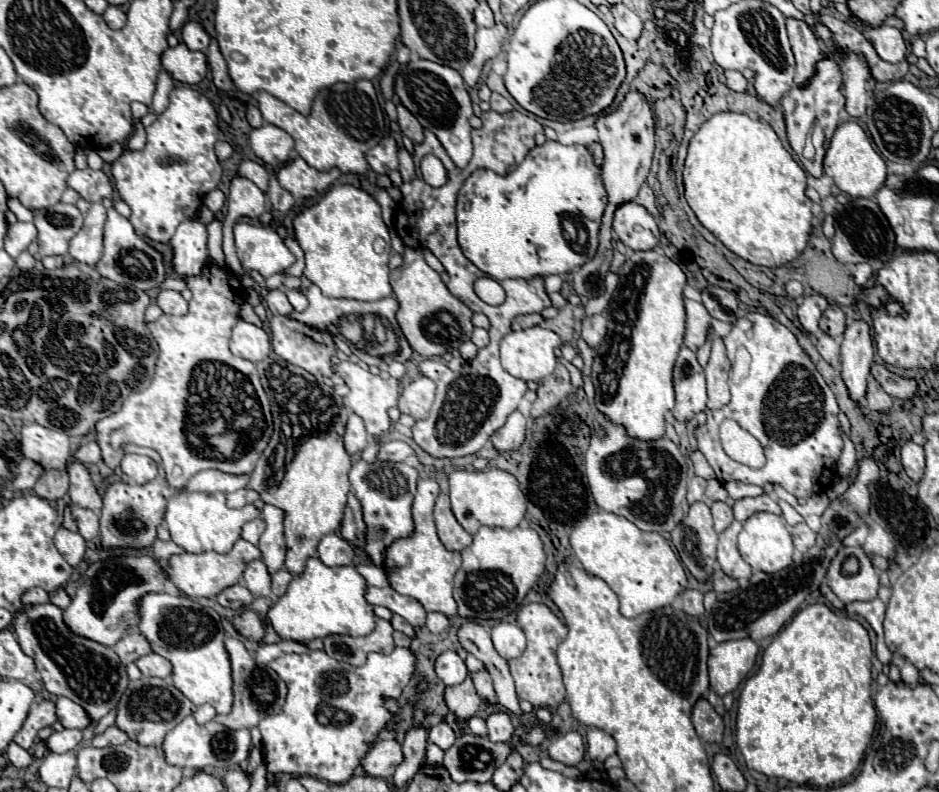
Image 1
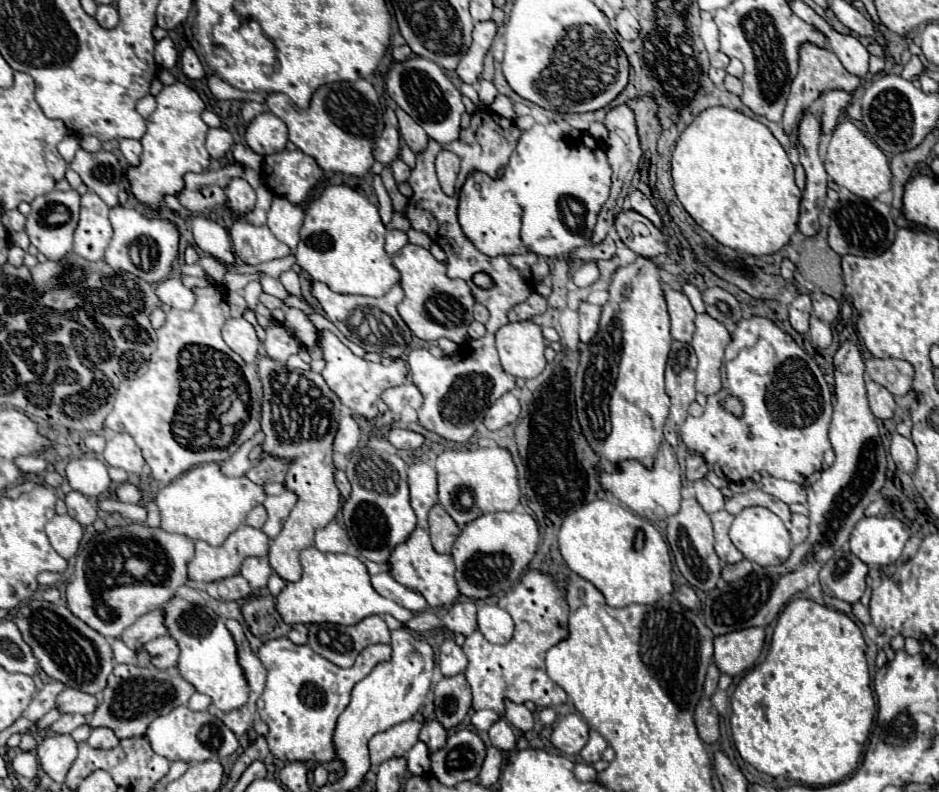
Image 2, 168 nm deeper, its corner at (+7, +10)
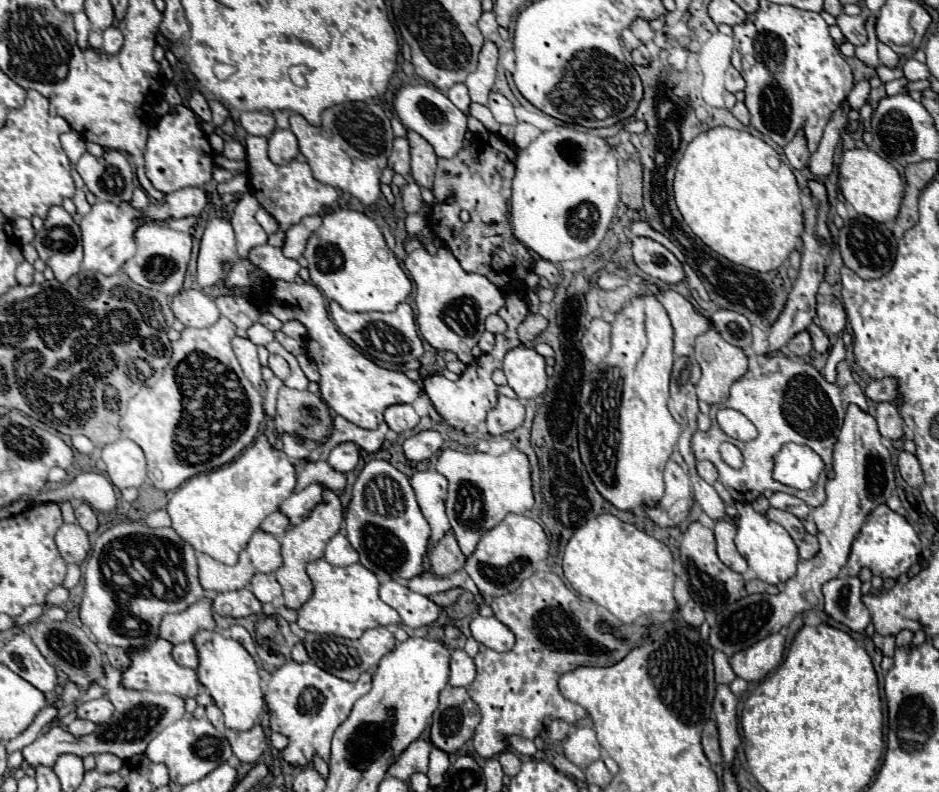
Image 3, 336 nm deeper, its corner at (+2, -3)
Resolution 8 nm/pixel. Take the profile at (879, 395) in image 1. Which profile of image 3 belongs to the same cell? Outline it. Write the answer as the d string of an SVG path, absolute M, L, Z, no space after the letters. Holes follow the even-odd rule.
M884 402L876 406L876 422L878 422L878 430L884 438L888 440L900 440L902 434L902 416L898 412L898 408L892 402Z

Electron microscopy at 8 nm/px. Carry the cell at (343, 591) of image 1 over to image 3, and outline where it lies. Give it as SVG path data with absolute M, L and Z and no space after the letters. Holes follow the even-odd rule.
M316 560L306 566L306 572L314 582L314 594L298 610L298 626L302 630L318 634L334 634L344 638L360 638L368 628L400 622L396 610L380 600L378 596L380 582L376 574L364 568L360 562L346 568L336 568L326 560Z

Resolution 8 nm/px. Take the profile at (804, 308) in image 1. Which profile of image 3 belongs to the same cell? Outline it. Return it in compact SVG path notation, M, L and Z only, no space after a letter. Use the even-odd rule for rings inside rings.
M800 332L800 336L794 336L794 338L788 342L788 350L790 350L794 356L806 356L806 354L812 350L812 340L810 340L808 332Z

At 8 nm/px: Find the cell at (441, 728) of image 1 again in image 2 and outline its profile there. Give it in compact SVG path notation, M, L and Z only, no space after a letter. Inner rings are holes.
M431 719L431 721L423 723L419 739L423 743L427 743L429 751L437 751L439 747L443 747L443 743L447 739L447 731L445 731L445 727L437 719Z

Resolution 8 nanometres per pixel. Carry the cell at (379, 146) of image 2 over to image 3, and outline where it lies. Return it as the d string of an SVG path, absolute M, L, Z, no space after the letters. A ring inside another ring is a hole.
M396 138L392 154L388 158L388 166L394 168L394 172L408 176L411 172L410 166L410 142L408 138Z

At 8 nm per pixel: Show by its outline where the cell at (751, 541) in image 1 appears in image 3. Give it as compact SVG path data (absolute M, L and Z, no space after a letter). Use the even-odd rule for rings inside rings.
M738 502L738 534L736 534L736 548L746 558L748 566L756 572L756 576L768 584L784 584L796 574L796 566L800 562L798 548L792 536L776 522L768 520L766 516L758 514L750 504Z

